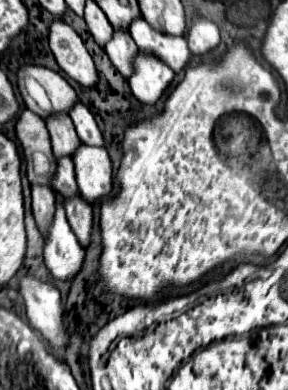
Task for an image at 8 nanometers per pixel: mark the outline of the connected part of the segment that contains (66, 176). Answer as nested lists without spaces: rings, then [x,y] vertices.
[[[70,158],[58,160],[54,190],[60,192],[60,194],[78,194],[78,184],[76,184],[76,178],[74,178],[74,164],[70,162]]]

